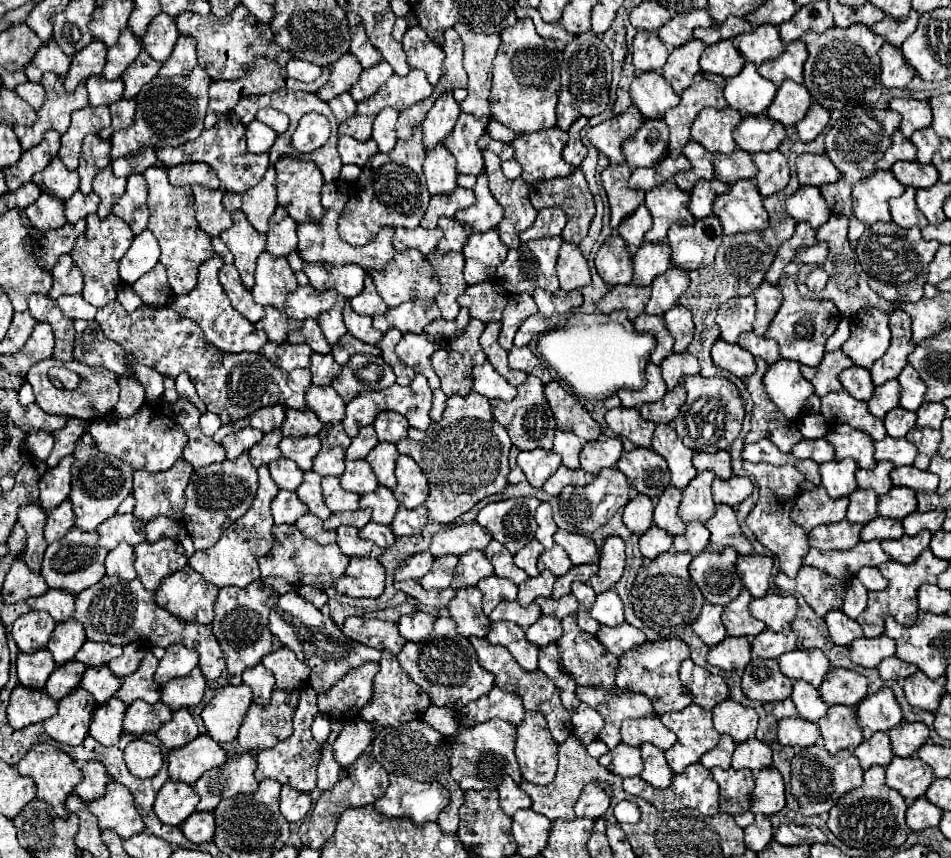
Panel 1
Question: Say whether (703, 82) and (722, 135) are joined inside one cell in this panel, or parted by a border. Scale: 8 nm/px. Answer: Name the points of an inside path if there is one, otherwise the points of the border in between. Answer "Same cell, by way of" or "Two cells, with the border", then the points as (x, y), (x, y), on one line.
Two cells, with the border (691, 140), (692, 125), (694, 124), (696, 117), (698, 117), (698, 115), (704, 109), (714, 108), (724, 110), (727, 109), (729, 106)

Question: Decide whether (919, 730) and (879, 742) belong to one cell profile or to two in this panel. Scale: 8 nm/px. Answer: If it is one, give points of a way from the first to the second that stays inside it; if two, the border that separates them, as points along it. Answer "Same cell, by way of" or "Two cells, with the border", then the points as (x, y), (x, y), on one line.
Two cells, with the border (887, 732), (887, 734), (890, 736), (890, 745), (892, 746), (893, 756)

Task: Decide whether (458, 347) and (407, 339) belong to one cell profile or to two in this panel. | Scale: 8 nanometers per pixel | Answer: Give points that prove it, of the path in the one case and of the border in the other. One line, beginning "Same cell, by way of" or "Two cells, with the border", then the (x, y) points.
Two cells, with the border (440, 388), (441, 381), (432, 367), (430, 357), (432, 353), (435, 353), (441, 347), (441, 342), (444, 339)

